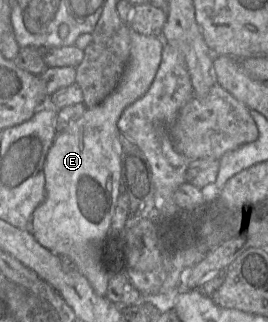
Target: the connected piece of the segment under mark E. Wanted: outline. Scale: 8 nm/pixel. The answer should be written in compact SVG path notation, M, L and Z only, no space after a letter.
M130 29L130 59L116 89L99 105L86 108L74 123L57 133L45 159L45 198L32 214L30 232L45 248L69 260L89 281L95 293L106 296L110 276L98 263L95 244L111 229L111 222L120 193L121 132L117 123L123 111L149 90L159 68L163 43L161 36L146 36Z

